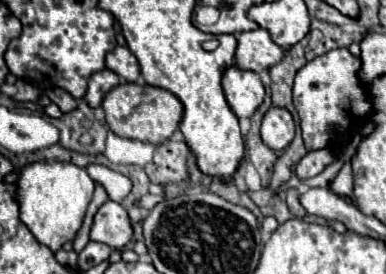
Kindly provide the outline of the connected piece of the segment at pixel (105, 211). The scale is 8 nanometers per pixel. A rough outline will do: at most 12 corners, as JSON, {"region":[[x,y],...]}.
{"region":[[114,200],[94,216],[90,240],[120,250],[132,238],[126,210]]}

